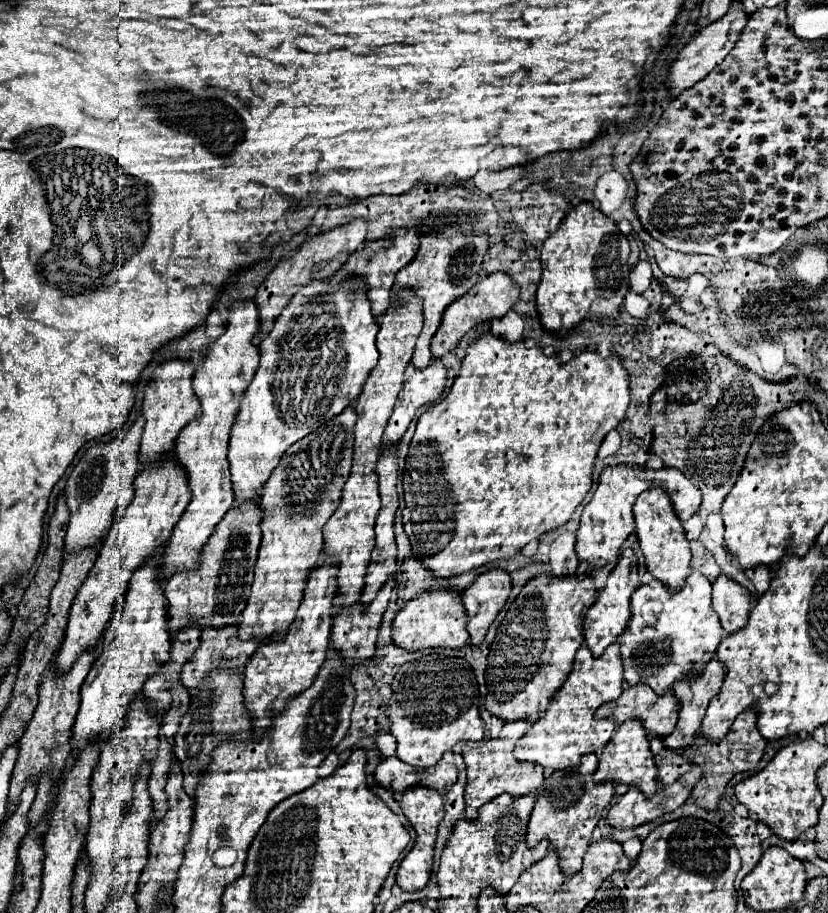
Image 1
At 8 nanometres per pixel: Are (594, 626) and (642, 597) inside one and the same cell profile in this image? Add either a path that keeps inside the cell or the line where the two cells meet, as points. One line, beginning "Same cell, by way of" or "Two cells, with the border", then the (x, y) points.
Two cells, with the border (617, 641), (617, 638), (625, 631), (627, 622), (631, 617), (630, 601), (633, 592), (635, 592), (635, 590), (641, 585)

